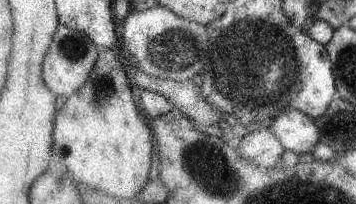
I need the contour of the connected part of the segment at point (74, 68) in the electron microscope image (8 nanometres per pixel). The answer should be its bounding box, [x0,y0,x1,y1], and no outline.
[42,24,98,97]

